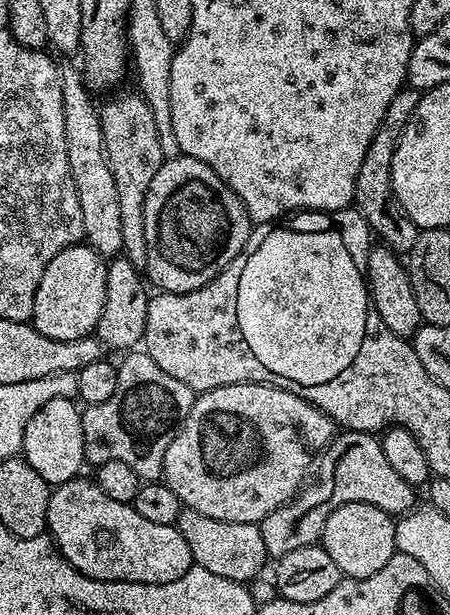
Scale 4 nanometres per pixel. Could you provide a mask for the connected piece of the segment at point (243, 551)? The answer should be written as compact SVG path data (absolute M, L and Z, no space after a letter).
M183 507L176 526L188 549L192 549L195 564L208 569L208 573L216 573L216 577L228 577L228 581L244 584L249 584L263 574L262 566L268 563L268 556L259 524L216 521L212 517L204 517L204 513L196 513L196 509Z

